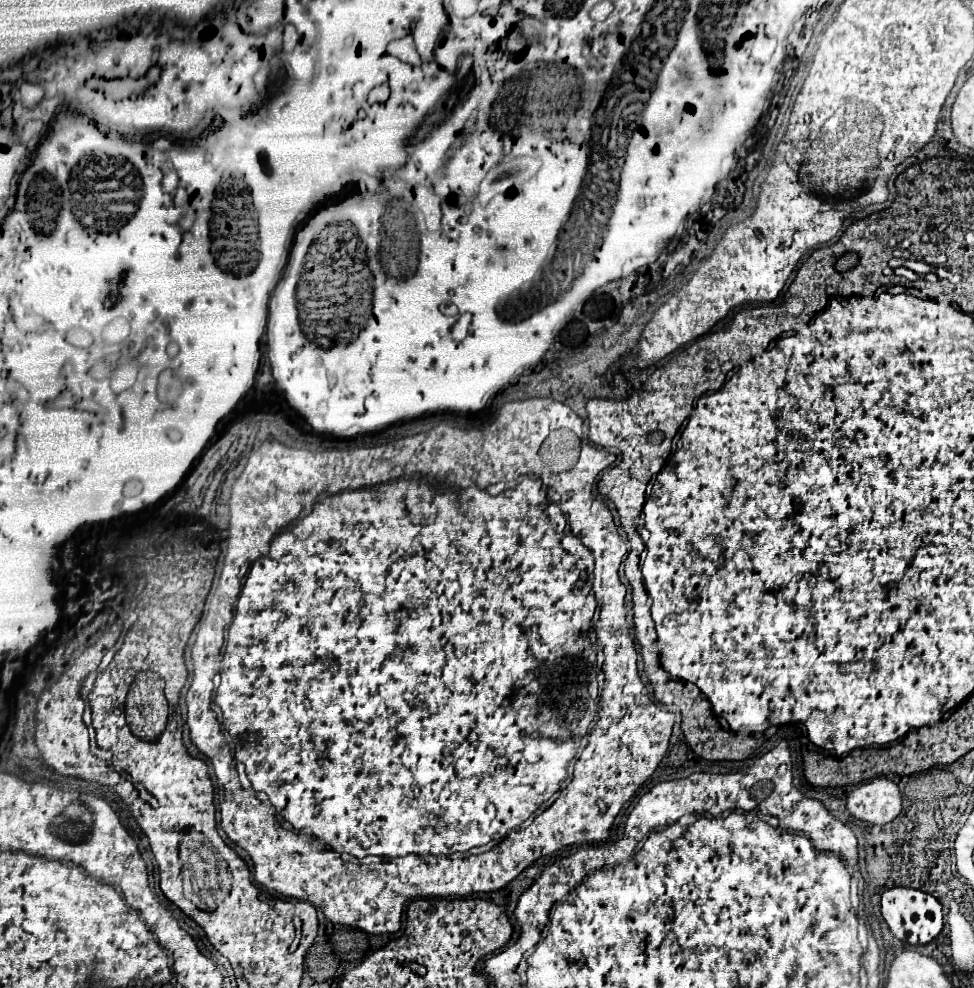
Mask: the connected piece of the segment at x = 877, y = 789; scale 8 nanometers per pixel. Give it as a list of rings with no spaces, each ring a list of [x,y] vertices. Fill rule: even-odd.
[[[878,776],[854,786],[846,798],[846,808],[868,824],[888,824],[902,812],[902,792],[896,782]]]

